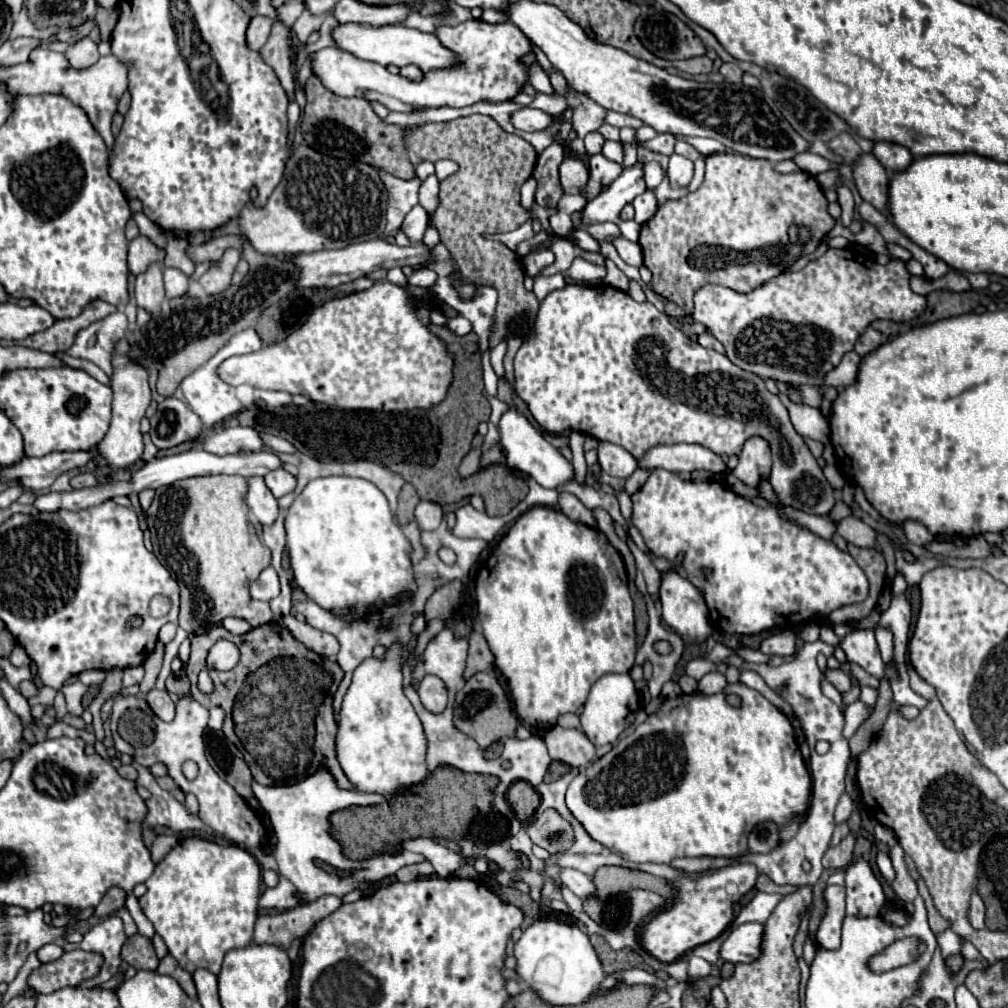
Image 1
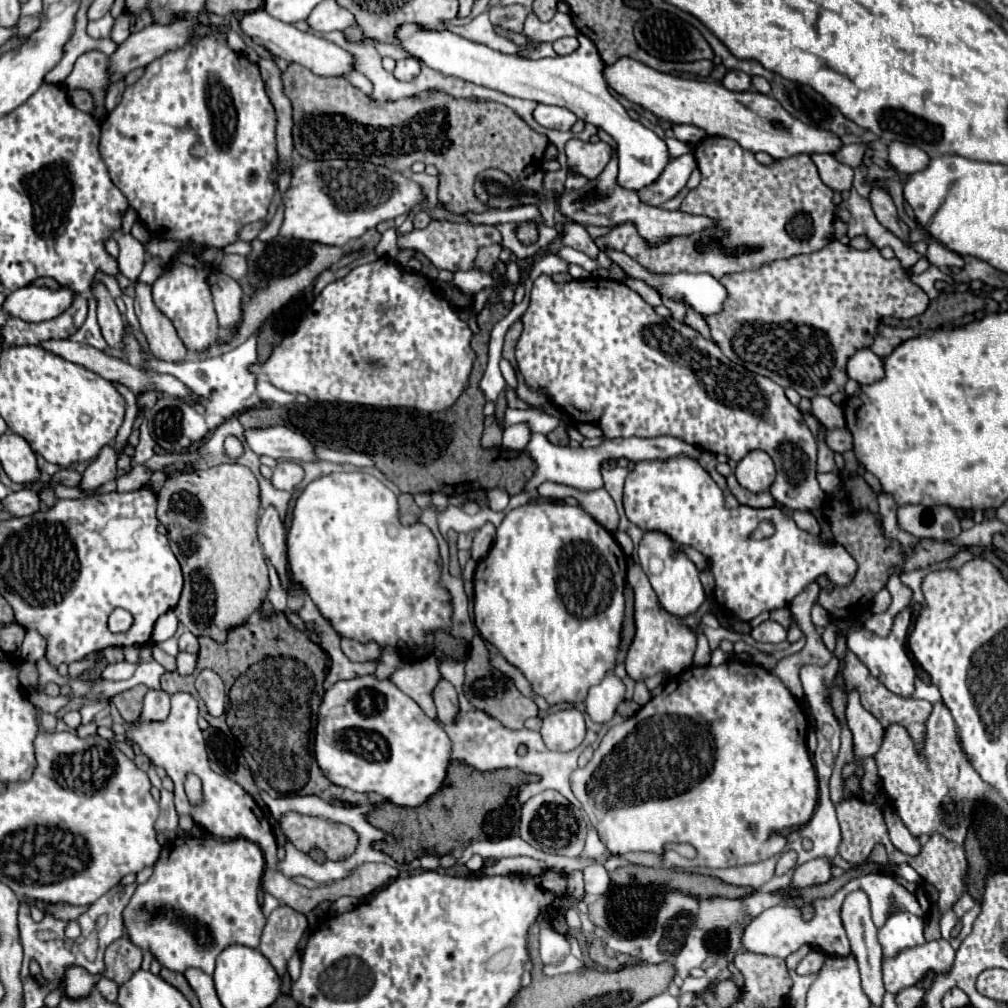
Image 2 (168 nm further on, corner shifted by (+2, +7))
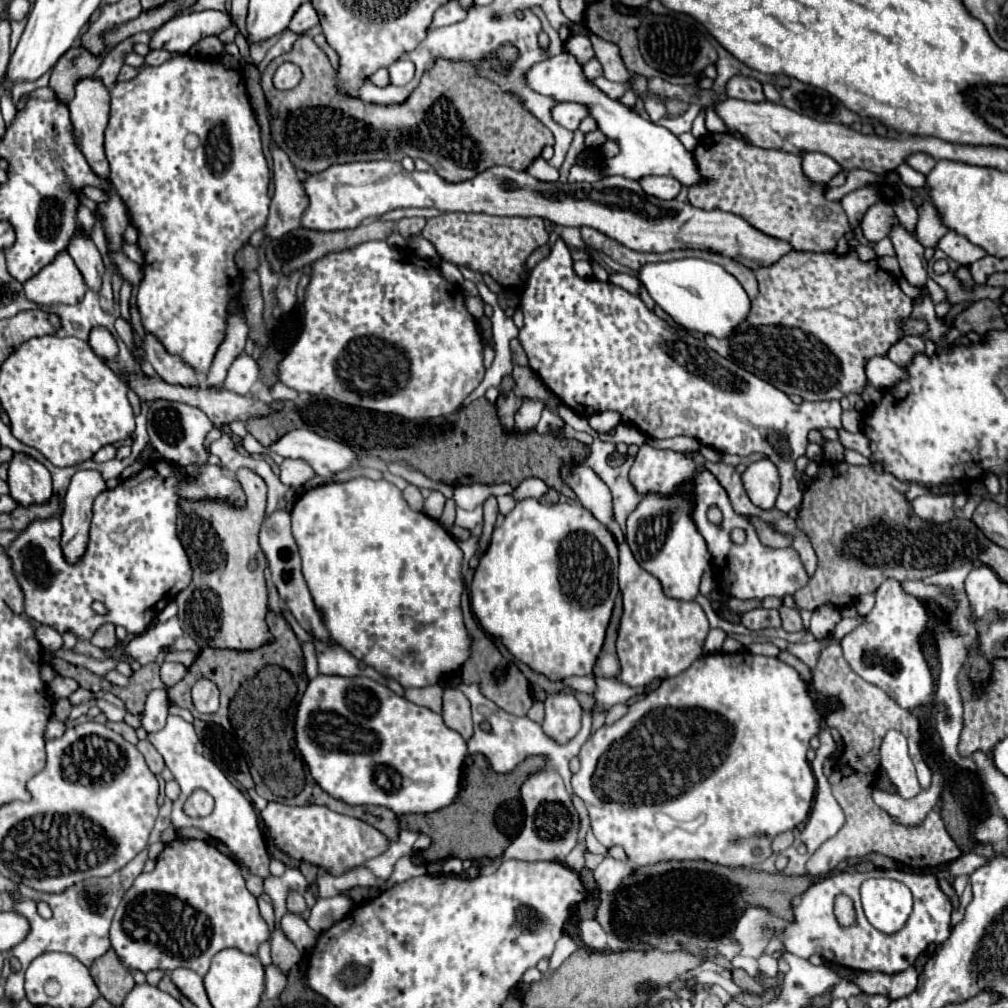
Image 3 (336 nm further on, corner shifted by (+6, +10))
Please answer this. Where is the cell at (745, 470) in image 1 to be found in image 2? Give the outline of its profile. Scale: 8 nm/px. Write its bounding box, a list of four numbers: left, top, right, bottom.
[735,451,775,493]

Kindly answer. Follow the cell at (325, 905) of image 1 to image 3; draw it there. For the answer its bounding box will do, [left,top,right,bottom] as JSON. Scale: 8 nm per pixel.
[265,964,287,1000]

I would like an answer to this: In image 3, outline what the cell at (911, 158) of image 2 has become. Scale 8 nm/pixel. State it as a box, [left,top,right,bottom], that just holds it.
[907,152,937,174]

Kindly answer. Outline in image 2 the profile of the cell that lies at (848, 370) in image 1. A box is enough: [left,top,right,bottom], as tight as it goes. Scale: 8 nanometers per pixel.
[847,349,883,385]

